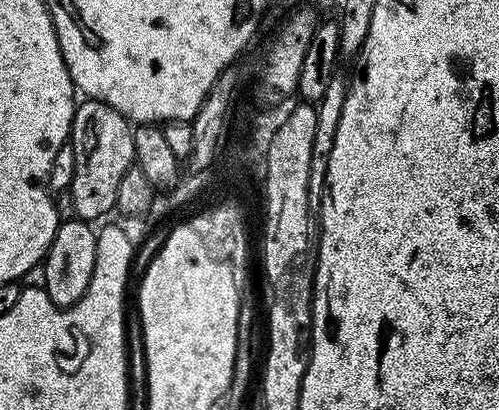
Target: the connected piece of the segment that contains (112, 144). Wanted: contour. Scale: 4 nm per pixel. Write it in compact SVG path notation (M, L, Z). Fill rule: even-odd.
M91 98L85 99L83 102L77 103L76 113L72 119L72 135L70 137L70 152L72 148L72 208L75 219L86 220L89 222L103 221L109 211L110 213L115 209L116 199L118 198L118 186L122 186L122 178L126 178L126 170L130 170L136 164L136 154L134 146L134 132L133 125L122 114L118 114L118 110L114 110L110 106L106 106L101 100L93 100Z

